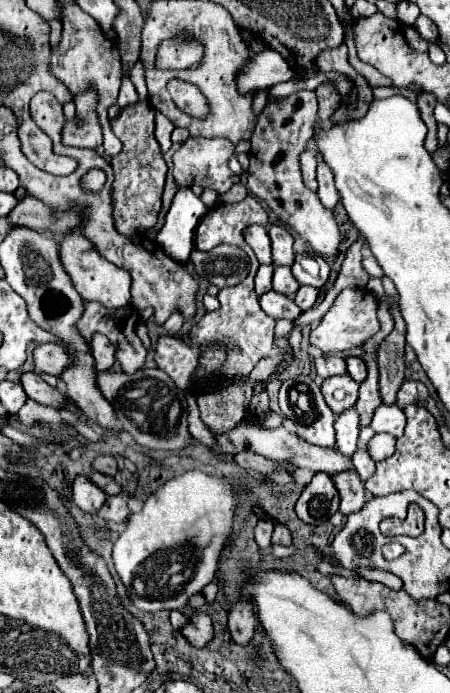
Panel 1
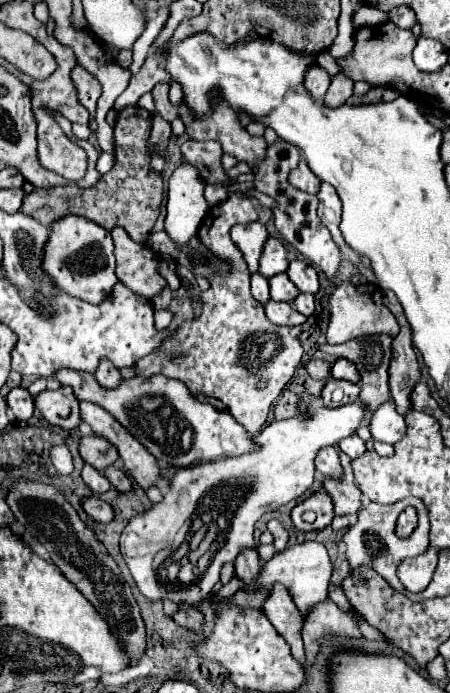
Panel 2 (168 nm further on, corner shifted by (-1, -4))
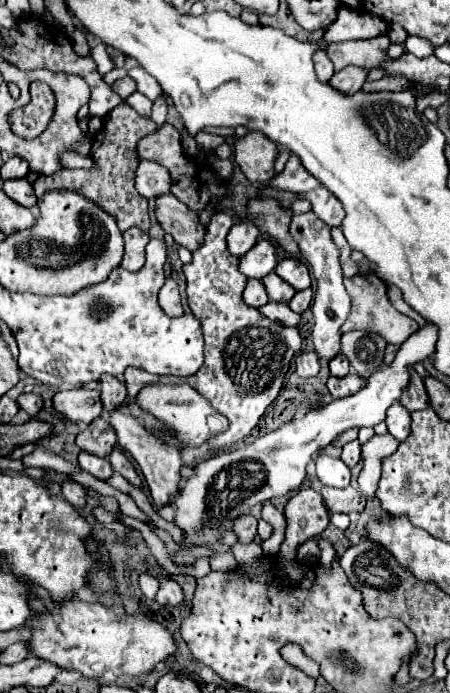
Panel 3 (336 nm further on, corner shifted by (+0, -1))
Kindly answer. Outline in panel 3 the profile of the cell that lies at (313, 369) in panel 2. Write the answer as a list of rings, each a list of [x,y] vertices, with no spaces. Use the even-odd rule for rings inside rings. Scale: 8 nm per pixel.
[[[301,352],[295,358],[295,368],[297,368],[297,374],[303,376],[303,378],[317,376],[317,372],[319,372],[319,356],[315,356],[315,352]]]

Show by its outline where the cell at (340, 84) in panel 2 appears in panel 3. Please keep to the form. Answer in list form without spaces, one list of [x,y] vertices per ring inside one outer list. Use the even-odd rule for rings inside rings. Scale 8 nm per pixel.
[[[349,66],[349,68],[343,68],[341,72],[333,74],[329,84],[335,86],[335,90],[339,90],[343,94],[355,94],[355,92],[361,90],[361,86],[365,82],[365,76],[367,76],[367,70]]]

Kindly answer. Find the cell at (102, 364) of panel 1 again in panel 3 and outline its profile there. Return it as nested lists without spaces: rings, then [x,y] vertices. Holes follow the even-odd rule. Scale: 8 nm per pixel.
[[[107,374],[107,376],[101,376],[99,384],[101,384],[101,402],[103,402],[105,410],[115,410],[125,402],[127,388],[125,388],[123,380]]]

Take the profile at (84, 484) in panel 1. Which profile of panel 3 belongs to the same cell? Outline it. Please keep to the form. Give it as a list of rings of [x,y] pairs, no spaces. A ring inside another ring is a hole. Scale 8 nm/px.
[[[81,452],[81,454],[79,454],[79,466],[81,466],[85,472],[93,474],[95,478],[99,478],[99,480],[107,480],[107,478],[113,476],[113,470],[111,470],[109,460],[107,460],[107,458],[93,456],[93,454],[89,454],[89,452]]]

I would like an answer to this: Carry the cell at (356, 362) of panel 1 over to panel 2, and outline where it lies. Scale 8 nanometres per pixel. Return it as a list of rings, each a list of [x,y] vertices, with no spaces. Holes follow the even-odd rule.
[[[338,359],[338,361],[332,365],[332,377],[334,377],[334,379],[352,381],[352,383],[358,383],[358,379],[360,379],[356,367],[352,367],[352,363],[348,363],[348,359]]]

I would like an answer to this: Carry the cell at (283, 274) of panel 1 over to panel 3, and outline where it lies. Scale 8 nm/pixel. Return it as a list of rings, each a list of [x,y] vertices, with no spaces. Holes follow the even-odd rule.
[[[275,272],[267,274],[263,278],[263,284],[267,288],[269,300],[273,302],[289,302],[295,296],[295,288],[291,288],[291,284],[287,284],[283,278],[279,278]]]

